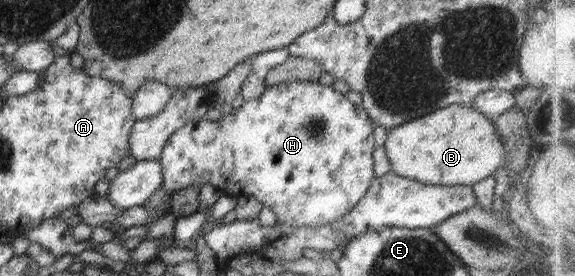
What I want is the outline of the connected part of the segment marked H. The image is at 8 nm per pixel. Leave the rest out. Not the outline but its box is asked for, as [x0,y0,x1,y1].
[158,81,375,227]

